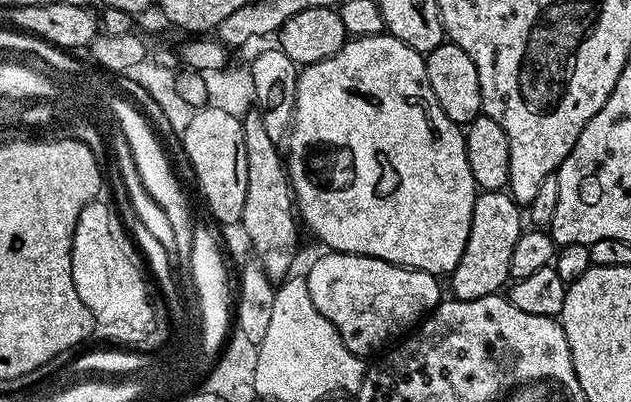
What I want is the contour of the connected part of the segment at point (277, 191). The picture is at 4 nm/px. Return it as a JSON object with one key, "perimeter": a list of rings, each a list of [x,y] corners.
{"perimeter":[[[258,112],[247,113],[241,121],[245,136],[245,184],[247,185],[241,229],[247,233],[247,238],[251,241],[251,250],[256,254],[254,257],[263,267],[264,273],[272,280],[279,280],[288,273],[286,270],[295,262],[295,249],[299,246],[299,230],[301,231],[300,223],[297,221],[297,207],[293,197],[291,180],[287,177],[287,167],[284,155],[281,153],[280,143],[269,137],[269,131],[266,130],[265,124],[261,124],[261,116]]]}

